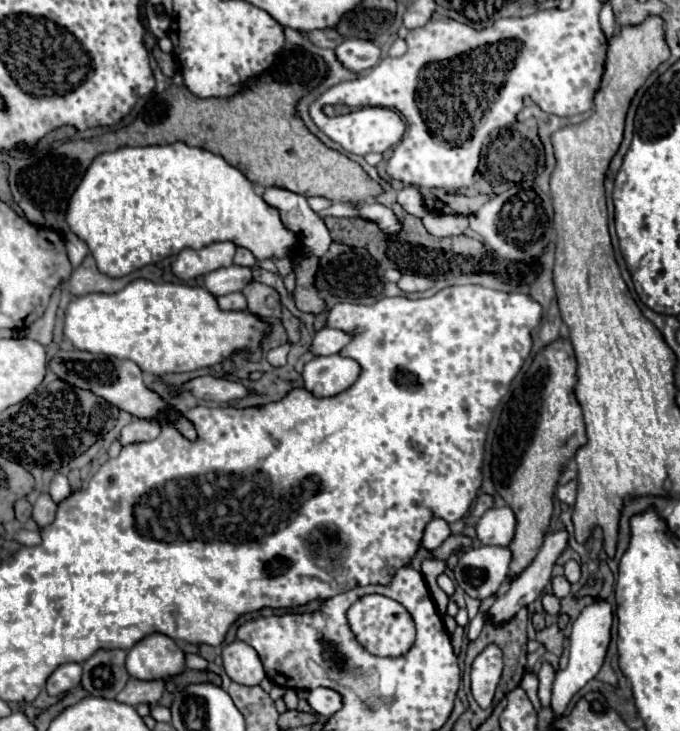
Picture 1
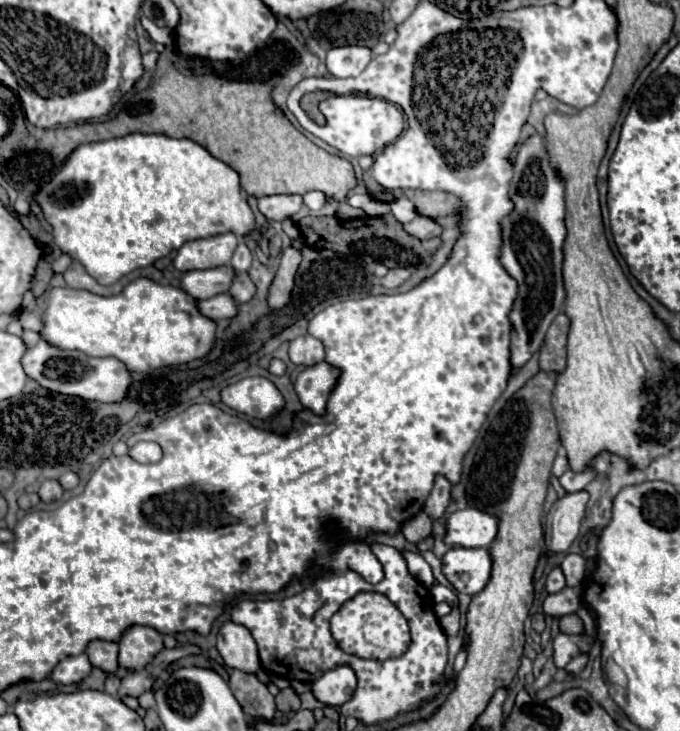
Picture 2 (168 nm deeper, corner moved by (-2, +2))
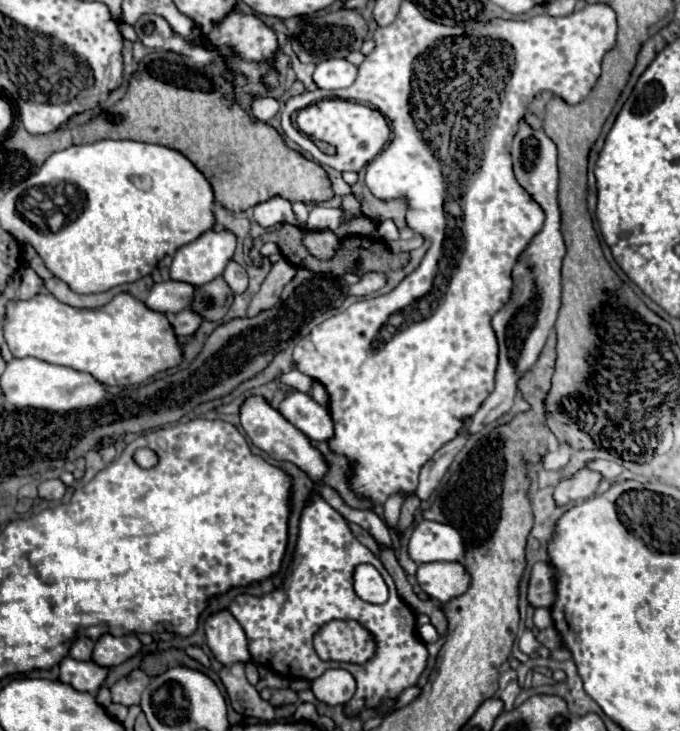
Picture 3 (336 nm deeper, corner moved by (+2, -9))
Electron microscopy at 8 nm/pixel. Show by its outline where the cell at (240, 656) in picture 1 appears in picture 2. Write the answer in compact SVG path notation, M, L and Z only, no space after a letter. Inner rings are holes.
M226 621L216 637L216 647L228 667L256 673L260 669L260 655L256 649L256 641L244 625L234 621Z

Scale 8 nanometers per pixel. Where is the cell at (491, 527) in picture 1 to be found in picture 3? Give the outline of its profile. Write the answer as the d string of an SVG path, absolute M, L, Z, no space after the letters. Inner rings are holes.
M422 520L412 532L408 552L416 562L436 562L436 560L460 560L464 556L464 536L456 532L450 524L440 524L432 520Z

